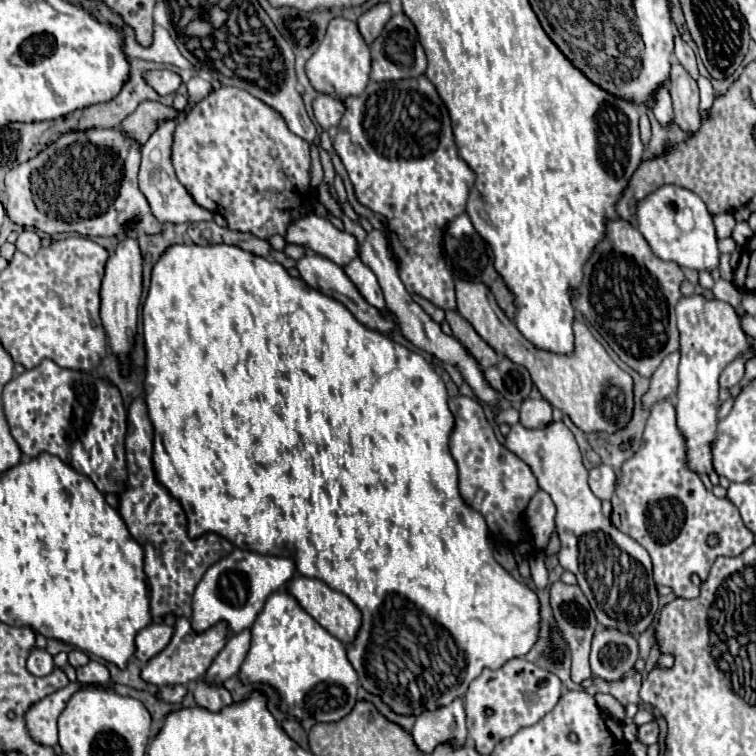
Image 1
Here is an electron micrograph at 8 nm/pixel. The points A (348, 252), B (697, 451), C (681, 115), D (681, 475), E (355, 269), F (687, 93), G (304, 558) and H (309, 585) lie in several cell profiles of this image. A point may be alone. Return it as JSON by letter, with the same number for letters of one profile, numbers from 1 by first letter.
{"A":1,"B":2,"C":3,"D":4,"E":5,"F":3,"G":6,"H":7}

